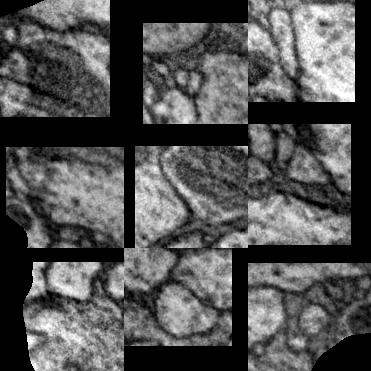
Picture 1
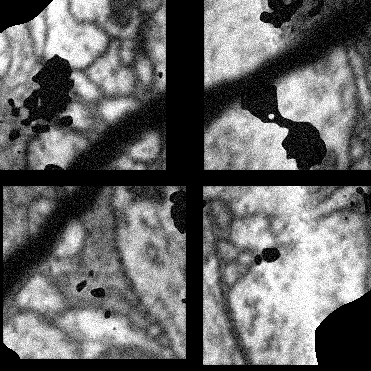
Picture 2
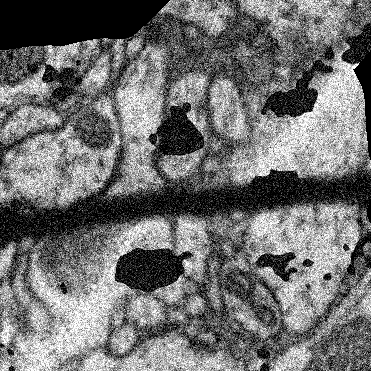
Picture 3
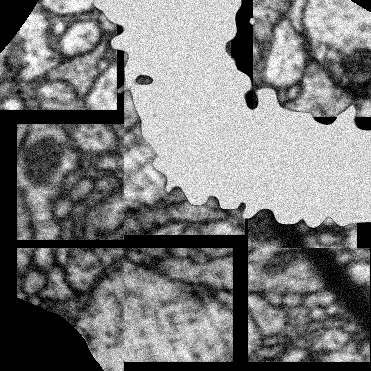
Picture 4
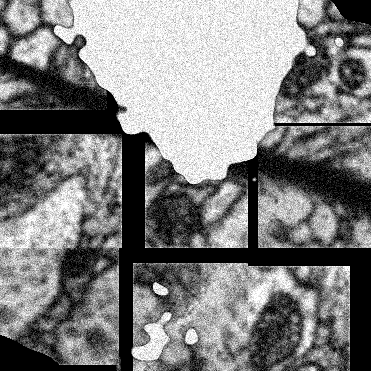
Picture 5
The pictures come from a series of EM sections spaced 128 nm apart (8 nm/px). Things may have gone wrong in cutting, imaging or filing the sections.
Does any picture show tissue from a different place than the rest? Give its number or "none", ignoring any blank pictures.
5

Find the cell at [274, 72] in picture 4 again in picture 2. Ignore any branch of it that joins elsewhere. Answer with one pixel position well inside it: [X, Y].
[70, 43]

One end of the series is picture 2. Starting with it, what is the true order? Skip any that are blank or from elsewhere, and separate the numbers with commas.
2, 1, 4, 3

